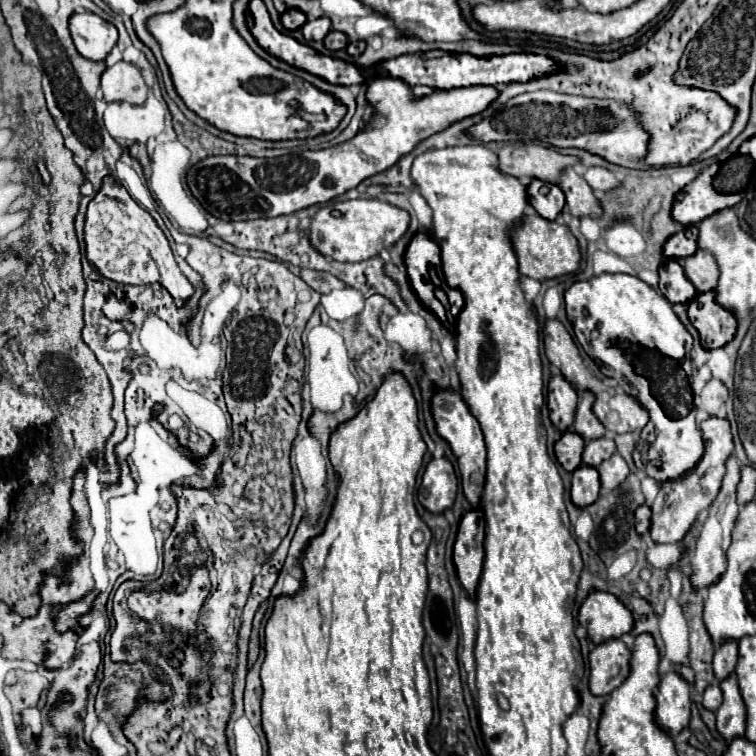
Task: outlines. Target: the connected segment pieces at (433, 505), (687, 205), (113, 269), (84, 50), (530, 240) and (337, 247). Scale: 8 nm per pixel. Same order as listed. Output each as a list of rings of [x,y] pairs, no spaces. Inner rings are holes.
[[[443,456],[443,458],[433,458],[421,480],[419,488],[419,502],[433,514],[443,512],[445,508],[453,506],[457,494],[457,476],[453,464]]]
[[[712,164],[702,171],[695,179],[695,182],[687,184],[675,198],[673,206],[673,218],[681,224],[695,224],[703,218],[711,216],[717,210],[735,206],[741,202],[743,192],[737,194],[723,194],[717,192],[713,186],[714,177],[720,167]]]
[[[105,176],[101,190],[89,202],[85,216],[85,254],[93,268],[107,280],[117,284],[155,284],[159,282],[177,304],[183,304],[191,294],[193,286],[187,276],[179,270],[169,240],[157,226],[153,216],[141,208],[127,188],[113,176]]]
[[[91,12],[73,14],[69,30],[77,52],[93,62],[105,60],[117,44],[117,28]]]
[[[527,212],[523,216],[523,224],[513,230],[513,248],[519,260],[519,272],[539,282],[573,274],[581,264],[579,242],[571,230],[565,224],[545,220],[535,212]]]
[[[359,198],[359,200],[335,202],[331,206],[321,208],[313,216],[313,224],[309,228],[309,240],[323,256],[329,256],[337,262],[361,262],[379,256],[381,250],[385,248],[391,248],[407,232],[409,222],[411,218],[407,210],[397,208],[385,200]],[[333,210],[339,210],[341,218],[335,218],[331,214]]]

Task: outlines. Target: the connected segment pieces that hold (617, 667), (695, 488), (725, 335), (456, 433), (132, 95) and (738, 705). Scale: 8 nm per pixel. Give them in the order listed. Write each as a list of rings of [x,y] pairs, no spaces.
[[[609,640],[589,656],[589,690],[593,696],[609,696],[631,674],[631,652],[623,640]]]
[[[711,416],[705,422],[701,422],[701,432],[703,432],[703,442],[705,442],[705,456],[701,458],[699,466],[691,474],[687,474],[687,478],[679,478],[679,482],[663,482],[663,486],[659,486],[659,494],[651,506],[653,516],[651,516],[649,534],[651,534],[653,542],[657,542],[657,544],[681,542],[685,538],[685,534],[689,532],[691,524],[695,522],[697,514],[707,510],[719,492],[723,474],[725,474],[725,460],[733,452],[731,424],[727,418]]]
[[[713,290],[697,294],[697,298],[689,302],[689,320],[699,330],[701,344],[707,350],[721,348],[735,336],[735,314],[715,300]]]
[[[451,390],[437,392],[431,400],[431,408],[433,408],[433,418],[435,418],[435,424],[437,424],[437,432],[451,444],[453,454],[459,460],[463,494],[469,502],[469,508],[475,510],[481,504],[481,492],[483,492],[485,474],[487,474],[487,448],[485,448],[485,440],[483,440],[483,432],[479,428],[479,422],[467,410],[467,404],[463,402],[461,394],[455,394]]]
[[[117,62],[107,68],[101,78],[101,90],[105,102],[143,104],[147,100],[147,84],[143,74],[129,62]]]
[[[729,674],[719,682],[723,690],[723,704],[717,708],[717,730],[723,738],[731,740],[745,734],[745,702],[739,692],[737,676]]]

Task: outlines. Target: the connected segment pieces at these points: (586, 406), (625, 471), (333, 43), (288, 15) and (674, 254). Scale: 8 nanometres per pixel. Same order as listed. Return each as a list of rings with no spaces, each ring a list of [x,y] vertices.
[[[581,392],[575,422],[573,422],[573,432],[577,432],[585,440],[599,440],[605,436],[605,428],[591,412],[591,406],[593,406],[593,394]]]
[[[613,454],[607,462],[603,462],[599,468],[597,468],[599,476],[601,476],[601,486],[603,490],[615,490],[619,488],[625,478],[629,476],[629,468],[625,464],[625,460],[619,456],[619,454]]]
[[[331,30],[327,36],[325,36],[325,46],[329,48],[329,50],[343,50],[343,48],[347,48],[347,36],[343,34],[343,32],[337,32],[337,30]]]
[[[287,8],[285,14],[281,16],[281,22],[283,22],[283,26],[287,30],[297,30],[297,28],[301,28],[307,22],[307,16],[301,10],[297,10],[297,8]]]
[[[681,230],[673,234],[665,244],[665,256],[667,258],[685,258],[697,252],[697,240],[689,230]]]

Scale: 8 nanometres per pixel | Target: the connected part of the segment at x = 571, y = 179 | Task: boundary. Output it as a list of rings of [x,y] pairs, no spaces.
[[[573,168],[567,170],[567,174],[563,174],[559,186],[565,192],[567,208],[573,216],[577,216],[577,218],[585,218],[585,216],[599,218],[603,214],[601,202],[593,194],[593,188]]]

